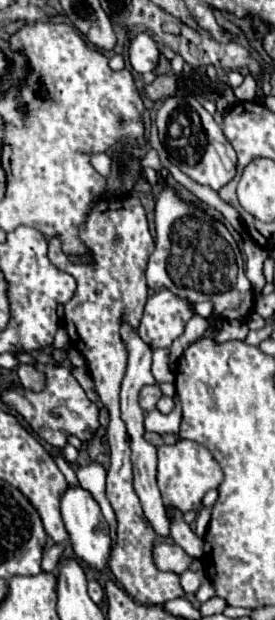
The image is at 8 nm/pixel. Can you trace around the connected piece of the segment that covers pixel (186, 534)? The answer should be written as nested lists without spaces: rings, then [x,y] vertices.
[[[168,511],[172,523],[172,539],[178,547],[182,547],[190,557],[202,557],[202,539],[182,521],[182,513]]]

